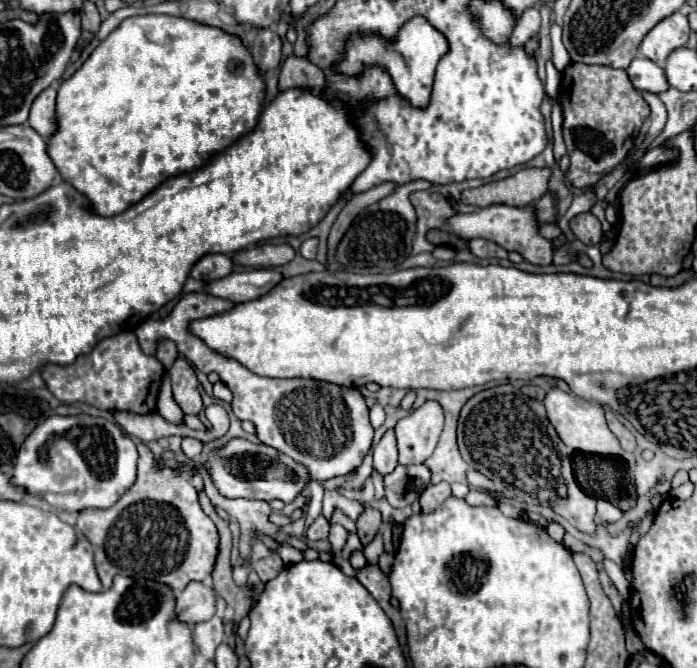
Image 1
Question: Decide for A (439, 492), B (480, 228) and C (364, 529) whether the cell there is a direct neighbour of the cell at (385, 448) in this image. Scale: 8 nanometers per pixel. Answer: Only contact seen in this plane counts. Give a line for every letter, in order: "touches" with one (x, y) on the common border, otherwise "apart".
A: apart
B: apart
C: apart

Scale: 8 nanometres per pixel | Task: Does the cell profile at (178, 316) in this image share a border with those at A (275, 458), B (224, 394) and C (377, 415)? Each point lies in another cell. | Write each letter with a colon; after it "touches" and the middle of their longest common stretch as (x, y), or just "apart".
A: touches (289, 457)
B: touches (228, 388)
C: touches (369, 419)

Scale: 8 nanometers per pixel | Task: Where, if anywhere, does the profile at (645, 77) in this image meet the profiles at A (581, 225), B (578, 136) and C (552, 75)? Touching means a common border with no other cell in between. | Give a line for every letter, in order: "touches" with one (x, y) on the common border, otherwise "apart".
A: apart
B: touches (631, 82)
C: apart

